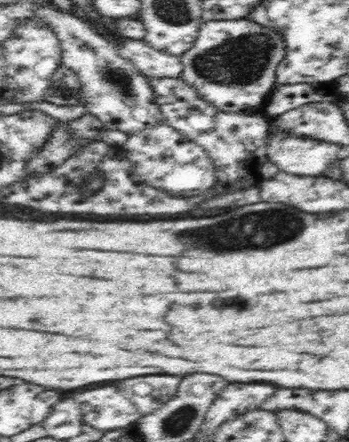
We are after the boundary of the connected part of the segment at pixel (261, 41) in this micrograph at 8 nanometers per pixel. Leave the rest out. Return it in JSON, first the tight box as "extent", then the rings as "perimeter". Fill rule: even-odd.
{"extent":[179,17,285,112],"perimeter":[[[249,17],[203,21],[193,46],[180,56],[183,72],[179,77],[189,86],[193,86],[201,100],[221,112],[247,112],[263,106],[263,102],[267,102],[269,93],[277,88],[275,72],[283,56],[285,56],[285,37],[273,27],[261,26]]]}

